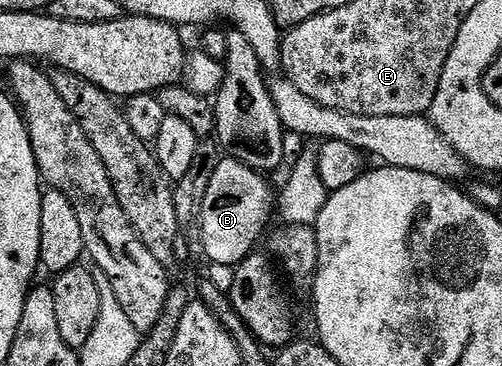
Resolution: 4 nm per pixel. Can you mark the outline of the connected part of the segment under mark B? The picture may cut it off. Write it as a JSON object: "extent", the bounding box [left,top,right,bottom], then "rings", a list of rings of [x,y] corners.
{"extent":[203,156,273,267],"rings":[[[224,156],[224,161],[215,165],[211,178],[207,181],[207,190],[203,193],[203,253],[215,265],[234,267],[245,260],[248,255],[256,252],[259,240],[268,232],[267,224],[273,217],[273,193],[271,185],[266,181],[262,172],[250,169],[236,157]]]}

